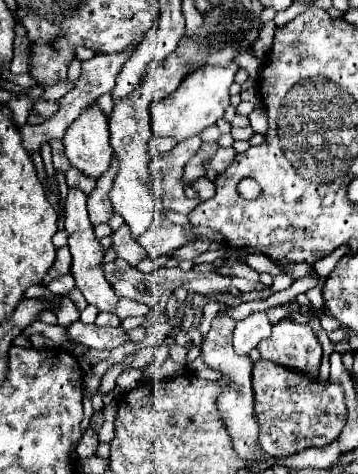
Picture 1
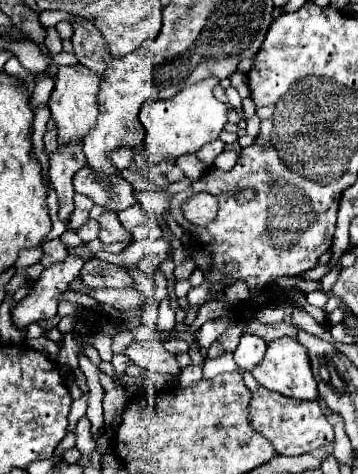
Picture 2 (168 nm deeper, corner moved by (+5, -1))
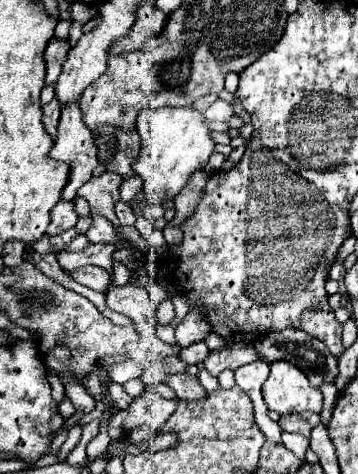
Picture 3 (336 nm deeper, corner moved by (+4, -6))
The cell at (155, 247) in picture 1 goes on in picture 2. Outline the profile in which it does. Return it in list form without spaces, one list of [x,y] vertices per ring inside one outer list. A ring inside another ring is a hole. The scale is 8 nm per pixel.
[[[140,204],[118,212],[118,218],[120,218],[122,226],[134,236],[134,240],[144,240],[144,238],[158,240],[158,238],[162,238],[162,230],[160,230],[158,222],[150,220],[148,212]]]

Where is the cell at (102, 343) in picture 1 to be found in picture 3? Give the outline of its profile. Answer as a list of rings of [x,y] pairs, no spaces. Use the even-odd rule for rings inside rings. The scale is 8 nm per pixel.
[[[177,373],[167,379],[167,385],[177,393],[183,401],[201,401],[207,399],[207,391],[201,387],[197,377],[191,377],[187,373]]]

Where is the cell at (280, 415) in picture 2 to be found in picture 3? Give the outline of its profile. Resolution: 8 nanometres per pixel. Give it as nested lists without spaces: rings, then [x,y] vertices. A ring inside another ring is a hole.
[[[293,413],[293,415],[283,415],[279,425],[283,431],[289,431],[289,433],[301,433],[305,437],[311,435],[311,429],[319,423],[319,415],[313,415],[313,413]]]

